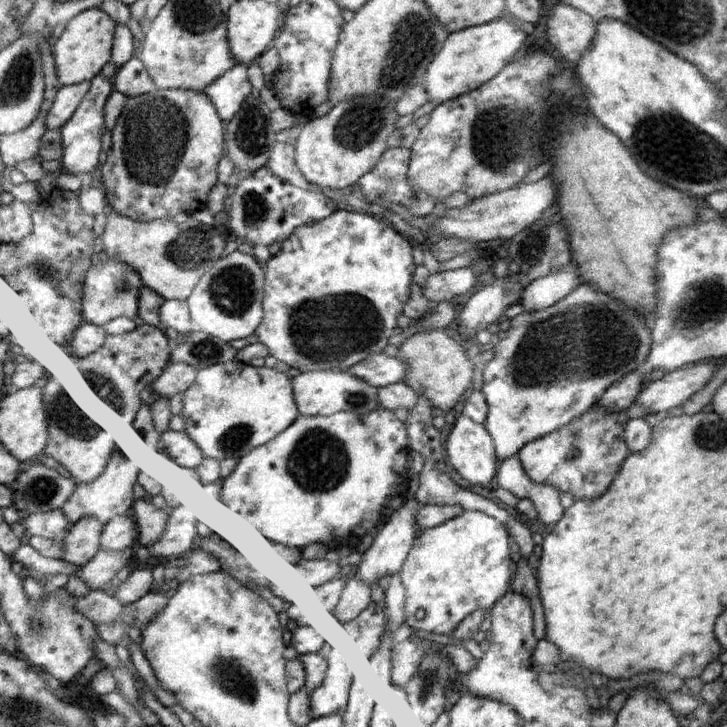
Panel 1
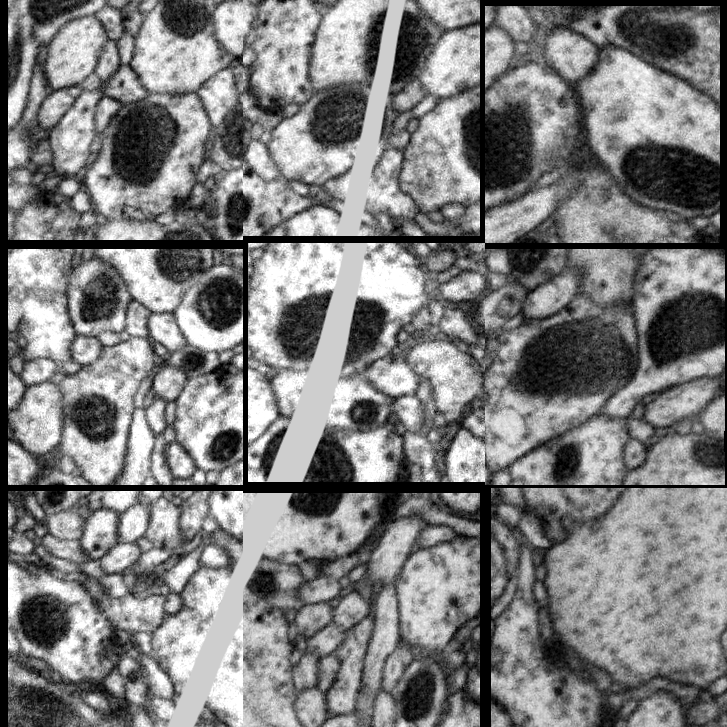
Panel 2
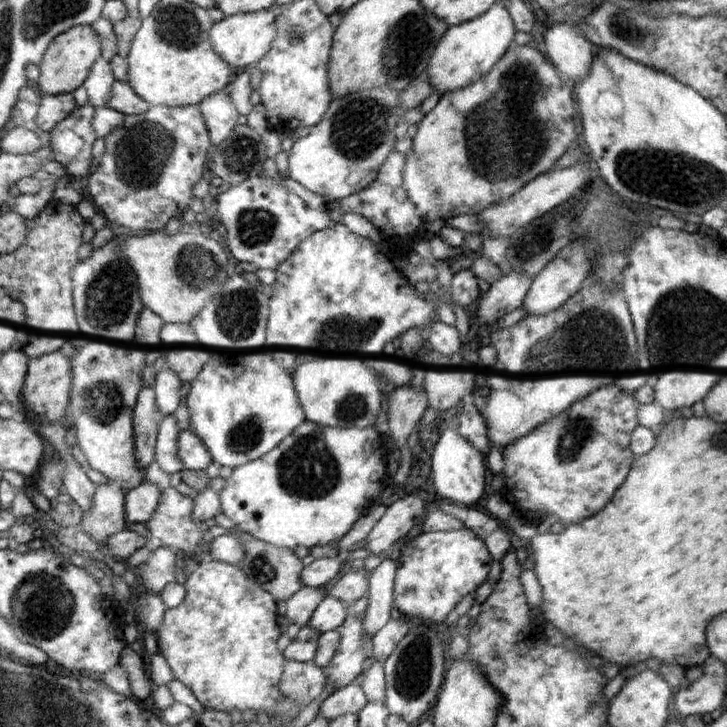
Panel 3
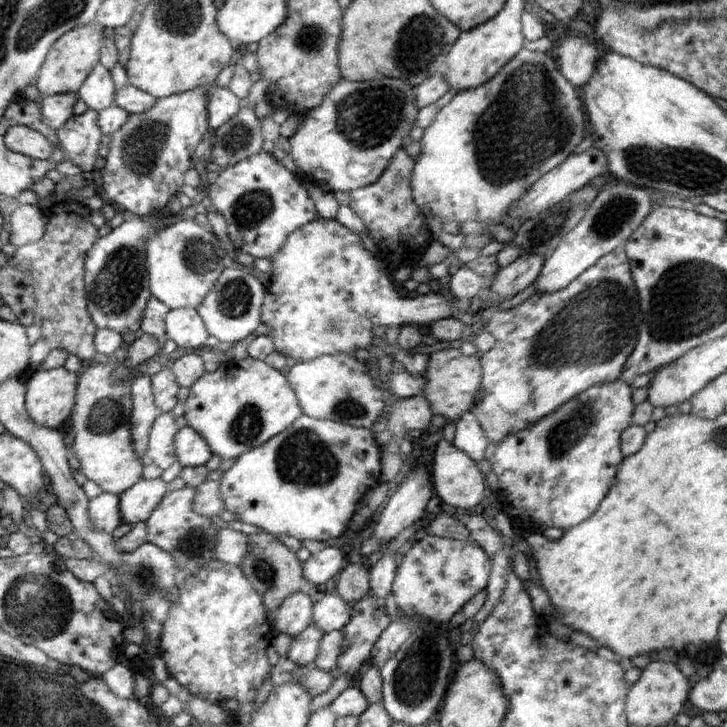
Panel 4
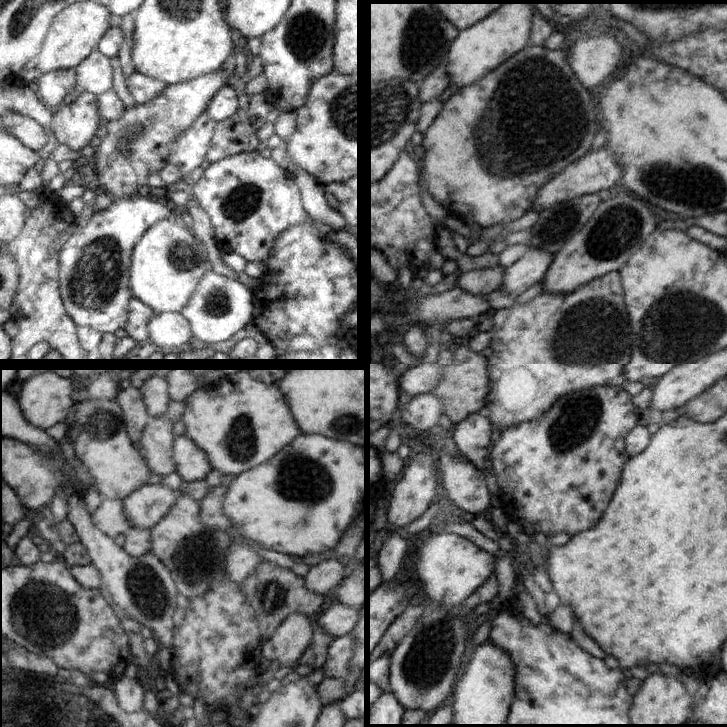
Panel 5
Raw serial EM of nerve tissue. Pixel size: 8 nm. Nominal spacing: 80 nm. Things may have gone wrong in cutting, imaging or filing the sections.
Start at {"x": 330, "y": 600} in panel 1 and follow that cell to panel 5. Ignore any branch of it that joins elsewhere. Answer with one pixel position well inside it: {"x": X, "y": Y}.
{"x": 293, "y": 639}

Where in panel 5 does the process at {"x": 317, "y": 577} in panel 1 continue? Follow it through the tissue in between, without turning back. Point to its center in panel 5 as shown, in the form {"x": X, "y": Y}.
{"x": 322, "y": 576}

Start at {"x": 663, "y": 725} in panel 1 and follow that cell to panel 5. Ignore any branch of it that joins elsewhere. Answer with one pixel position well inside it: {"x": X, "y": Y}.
{"x": 663, "y": 704}

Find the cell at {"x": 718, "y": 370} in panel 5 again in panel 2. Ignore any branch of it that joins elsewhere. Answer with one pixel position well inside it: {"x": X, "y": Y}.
{"x": 688, "y": 400}

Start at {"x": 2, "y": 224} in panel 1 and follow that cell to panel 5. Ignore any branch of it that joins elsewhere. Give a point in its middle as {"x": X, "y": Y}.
{"x": 7, "y": 219}

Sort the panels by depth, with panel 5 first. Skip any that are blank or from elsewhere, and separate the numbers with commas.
5, 4, 3, 2, 1

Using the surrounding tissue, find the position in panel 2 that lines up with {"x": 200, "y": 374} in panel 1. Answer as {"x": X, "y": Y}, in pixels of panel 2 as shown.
{"x": 187, "y": 385}

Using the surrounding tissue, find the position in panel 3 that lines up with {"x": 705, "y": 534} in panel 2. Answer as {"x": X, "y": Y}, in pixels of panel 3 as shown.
{"x": 699, "y": 526}

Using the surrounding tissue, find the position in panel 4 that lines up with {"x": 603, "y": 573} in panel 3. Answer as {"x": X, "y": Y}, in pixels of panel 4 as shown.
{"x": 606, "y": 573}

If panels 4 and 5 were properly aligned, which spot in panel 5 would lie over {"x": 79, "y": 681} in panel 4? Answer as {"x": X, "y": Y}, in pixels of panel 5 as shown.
{"x": 88, "y": 692}

